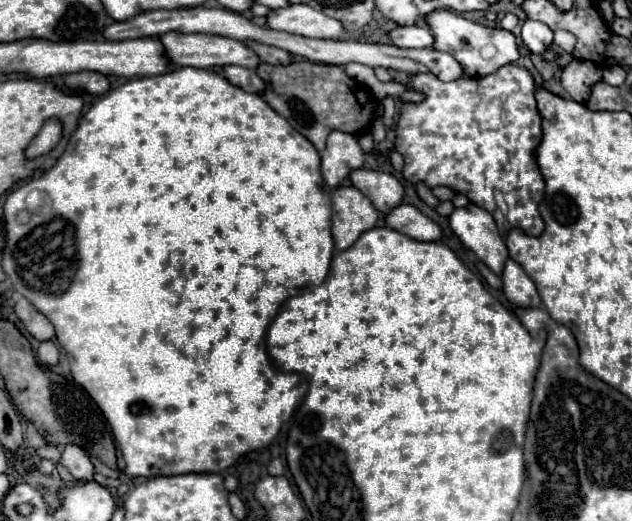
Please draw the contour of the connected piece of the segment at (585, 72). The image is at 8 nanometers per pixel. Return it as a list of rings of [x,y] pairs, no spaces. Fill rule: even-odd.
[[[572,60],[562,70],[562,86],[570,94],[574,102],[586,104],[588,94],[592,92],[592,84],[602,80],[602,70],[588,60]]]

